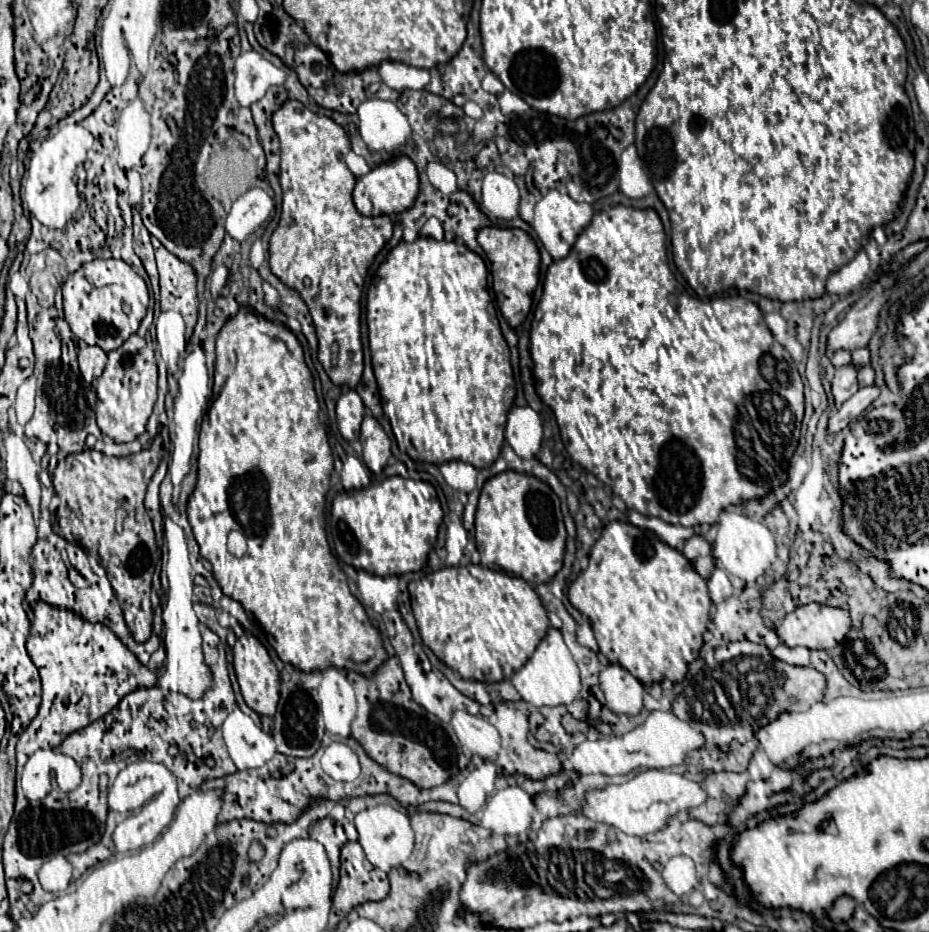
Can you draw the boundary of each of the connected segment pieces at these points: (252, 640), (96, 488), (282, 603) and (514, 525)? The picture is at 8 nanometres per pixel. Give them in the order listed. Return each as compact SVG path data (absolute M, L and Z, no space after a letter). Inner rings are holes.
M245 632L233 644L233 666L247 706L253 708L257 714L273 716L279 701L279 670L273 664L267 648L253 634Z
M149 448L149 450L141 450L141 452L137 452L137 454L131 454L131 456L121 456L121 458L105 456L105 454L97 452L97 450L85 450L85 452L71 454L71 456L67 456L67 458L59 461L52 474L54 490L57 490L57 494L61 494L61 496L65 498L65 502L60 503L56 510L59 515L57 519L73 519L73 524L71 524L73 530L71 530L71 532L73 532L75 542L79 542L79 544L85 546L85 548L95 548L95 550L97 550L97 556L99 556L101 564L103 564L105 570L107 570L107 578L109 578L109 582L111 582L111 586L113 586L113 590L115 590L115 596L117 596L117 600L119 600L119 606L121 606L121 610L123 610L123 614L125 614L125 622L127 622L127 626L129 626L129 630L131 630L131 634L133 634L133 638L135 638L137 642L145 642L145 640L151 636L151 624L153 624L153 608L151 608L149 596L151 596L151 578L153 578L155 564L160 560L160 555L152 520L147 514L145 507L143 507L143 498L145 498L145 490L147 490L147 480L145 479L152 477L152 474L148 476L147 472L155 472L159 462L161 462L161 454L155 452L155 450L151 450L151 448ZM67 500L71 502L71 510L75 512L75 515L71 514L71 511L67 511Z
M241 308L235 316L231 316L225 322L225 326L221 328L221 332L217 336L215 378L223 378L223 386L221 386L217 398L213 400L213 404L207 412L207 418L201 422L199 458L197 458L197 484L195 484L195 490L193 490L193 494L189 496L189 502L187 502L187 518L189 518L189 524L193 528L193 536L199 544L199 548L201 548L201 556L211 562L213 576L215 576L217 584L221 586L221 590L229 598L237 600L245 610L253 612L253 616L261 622L261 626L273 636L271 646L277 650L277 654L283 662L291 662L295 668L299 668L303 672L321 670L321 668L327 668L327 666L337 666L337 668L345 668L345 670L353 670L353 672L373 674L373 670L383 660L387 660L387 652L381 644L379 630L371 624L369 616L365 614L365 608L351 594L347 576L341 570L337 558L331 554L331 548L329 548L329 542L327 542L327 536L325 536L323 510L325 510L325 496L327 496L327 490L329 490L329 474L333 472L333 458L331 458L326 426L323 426L321 420L319 420L319 402L317 402L317 394L315 394L315 388L313 388L313 378L311 378L311 372L305 364L303 348L301 348L297 336L287 326L275 324L255 310ZM231 530L241 530L247 536L249 548L247 548L247 554L241 556L241 558L233 556L227 550L227 534Z
M505 470L483 484L475 514L475 541L483 566L503 568L533 586L551 582L563 564L565 538L561 502L547 482Z

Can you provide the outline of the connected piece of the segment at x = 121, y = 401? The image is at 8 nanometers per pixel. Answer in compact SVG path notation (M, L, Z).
M133 334L119 350L109 352L109 362L96 381L96 394L96 422L105 436L115 442L131 442L143 434L157 400L157 362L153 348Z

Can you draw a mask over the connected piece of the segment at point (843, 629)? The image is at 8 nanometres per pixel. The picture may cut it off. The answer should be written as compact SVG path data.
M807 604L807 606L799 606L791 614L787 614L781 624L775 624L775 634L789 648L805 646L809 650L827 650L827 648L837 646L849 632L849 628L851 628L851 620L845 610L821 606L821 604Z

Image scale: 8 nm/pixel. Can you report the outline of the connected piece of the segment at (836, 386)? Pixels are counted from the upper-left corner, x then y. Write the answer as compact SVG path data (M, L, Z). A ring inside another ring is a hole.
M853 364L843 366L843 368L837 368L835 370L835 376L831 380L831 394L833 394L833 400L835 400L833 412L839 410L839 406L847 398L851 398L857 390L859 390L859 386L857 386L857 370L853 368Z

